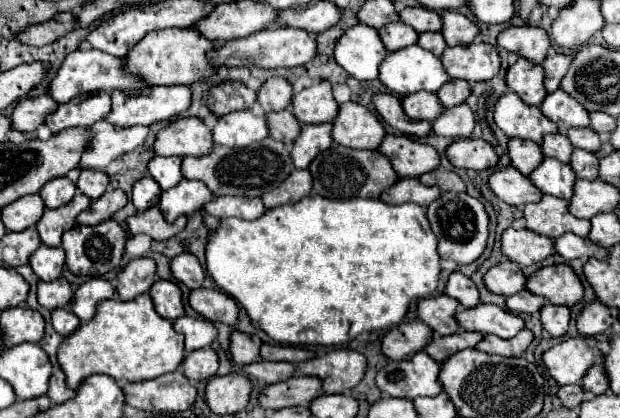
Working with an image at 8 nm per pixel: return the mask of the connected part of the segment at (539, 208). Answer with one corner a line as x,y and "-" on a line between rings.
542,196
536,204
524,206
526,228
548,238
558,238
566,232
588,236
590,220
580,220
568,212
568,200
560,200
556,196

